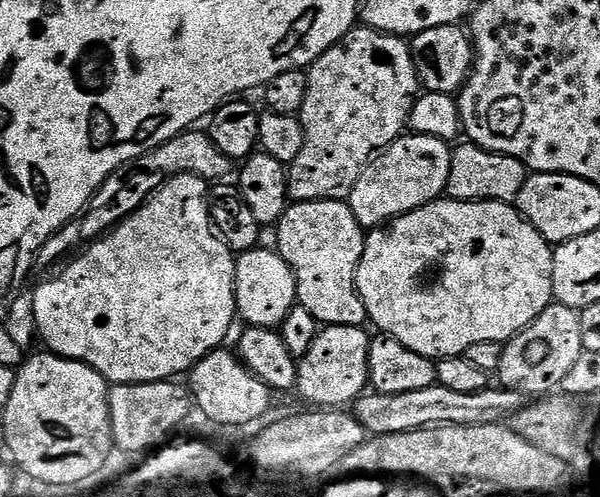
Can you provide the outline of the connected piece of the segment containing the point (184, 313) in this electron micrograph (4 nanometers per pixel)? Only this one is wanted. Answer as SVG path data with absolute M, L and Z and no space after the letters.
M177 174L168 178L155 194L150 195L141 208L129 215L117 228L110 230L101 240L95 241L89 248L90 254L82 254L59 278L47 284L46 290L38 290L34 294L34 322L38 325L38 334L46 341L45 349L58 354L62 358L71 358L83 362L106 377L107 383L144 384L145 382L169 382L177 379L177 374L189 375L196 363L204 360L214 350L223 345L222 342L230 334L230 325L236 322L236 255L226 247L226 243L218 236L214 223L210 221L210 191L205 178L195 174Z

